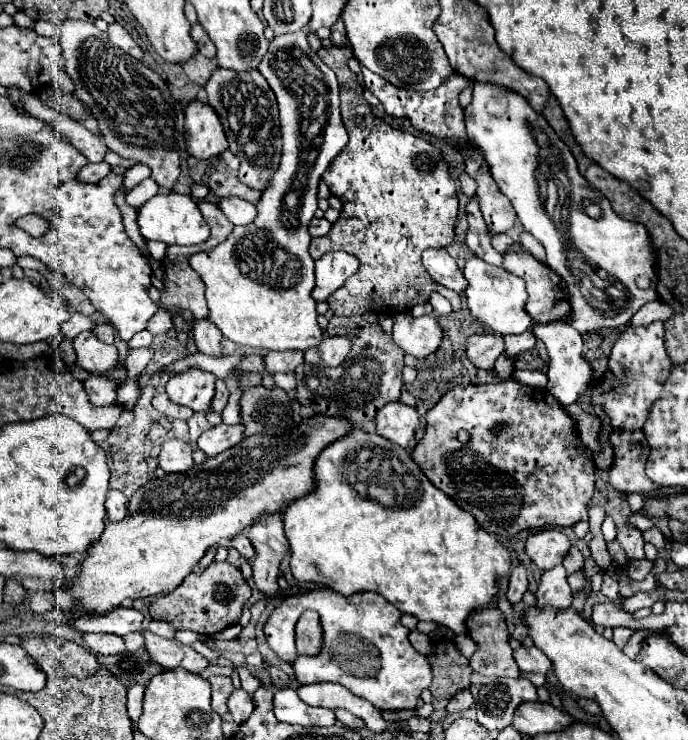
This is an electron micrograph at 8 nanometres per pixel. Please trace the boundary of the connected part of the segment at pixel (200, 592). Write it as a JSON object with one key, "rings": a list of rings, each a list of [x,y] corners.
{"rings":[[[212,563],[200,573],[190,573],[172,593],[156,597],[148,609],[152,619],[168,621],[176,629],[190,629],[198,635],[214,635],[240,621],[242,607],[248,597],[250,587],[238,567],[230,563]]]}

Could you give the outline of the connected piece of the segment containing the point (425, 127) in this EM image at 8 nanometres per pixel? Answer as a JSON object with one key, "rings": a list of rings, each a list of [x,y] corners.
{"rings":[[[362,67],[362,75],[364,75],[364,85],[366,89],[380,99],[380,103],[384,105],[386,113],[390,117],[398,117],[398,119],[408,119],[412,123],[412,127],[416,131],[422,131],[426,135],[432,135],[438,141],[444,143],[468,143],[466,137],[466,129],[464,129],[464,109],[458,103],[458,93],[468,87],[468,81],[460,75],[452,75],[452,79],[446,79],[440,87],[432,89],[432,91],[412,91],[412,89],[402,89],[402,87],[394,87],[392,83],[388,83],[386,79],[382,79],[380,75],[372,73],[370,69]]]}

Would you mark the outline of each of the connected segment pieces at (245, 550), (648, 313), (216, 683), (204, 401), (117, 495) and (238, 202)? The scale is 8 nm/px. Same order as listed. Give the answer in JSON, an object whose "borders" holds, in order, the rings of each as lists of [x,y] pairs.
{"borders":[[[[244,533],[236,535],[236,539],[232,539],[230,545],[232,545],[244,559],[252,559],[252,557],[254,557],[254,547],[252,547],[252,543],[248,541],[248,537],[246,537]]],[[[650,301],[650,303],[646,303],[644,307],[640,307],[640,309],[634,313],[630,325],[640,327],[640,325],[650,325],[650,323],[654,323],[654,321],[666,321],[666,319],[672,315],[670,311],[672,311],[672,309],[670,309],[668,305],[664,305],[664,303],[660,303],[660,301]]],[[[210,677],[208,681],[210,681],[210,685],[212,685],[212,709],[214,709],[224,721],[228,721],[230,715],[228,715],[226,699],[228,699],[228,695],[232,693],[234,685],[232,685],[230,677]]],[[[190,367],[182,373],[176,373],[166,383],[168,397],[192,411],[210,411],[210,401],[214,397],[214,375],[198,367]]],[[[110,489],[108,495],[106,495],[106,511],[108,511],[108,517],[112,517],[112,521],[118,521],[126,515],[126,499],[120,491],[114,491]]],[[[224,197],[220,199],[220,209],[228,217],[230,223],[234,225],[246,225],[252,223],[256,217],[256,207],[240,197]]]]}

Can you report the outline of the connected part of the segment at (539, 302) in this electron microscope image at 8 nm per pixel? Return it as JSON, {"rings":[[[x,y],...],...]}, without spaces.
{"rings":[[[511,252],[504,253],[504,263],[502,267],[506,271],[512,271],[514,275],[522,277],[526,281],[526,291],[528,291],[528,303],[526,303],[526,311],[532,317],[532,327],[528,329],[528,333],[534,331],[536,323],[554,323],[554,321],[564,321],[568,319],[570,311],[570,297],[566,291],[566,283],[560,275],[556,275],[556,271],[552,271],[550,267],[546,267],[546,263],[540,263],[538,259],[534,259],[527,252]]]}

